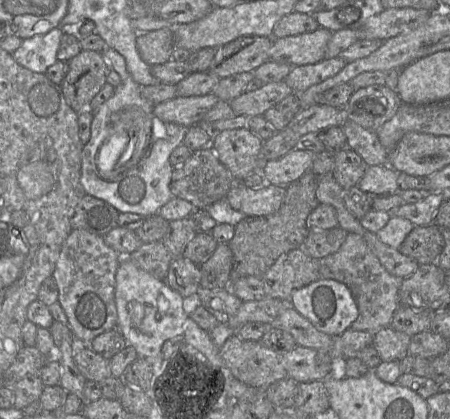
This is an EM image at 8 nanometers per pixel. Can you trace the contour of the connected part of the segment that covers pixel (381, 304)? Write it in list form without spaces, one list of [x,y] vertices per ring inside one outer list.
[[[348,233],[341,247],[318,261],[319,279],[331,279],[345,284],[358,308],[358,317],[350,329],[375,333],[391,324],[399,307],[399,288],[402,278],[390,274],[371,251],[366,241],[356,233]]]

